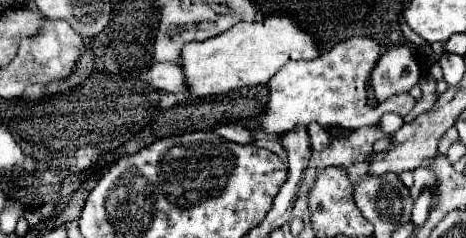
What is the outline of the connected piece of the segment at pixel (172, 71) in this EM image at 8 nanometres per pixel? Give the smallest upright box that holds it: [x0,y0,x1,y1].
[151,62,189,98]

